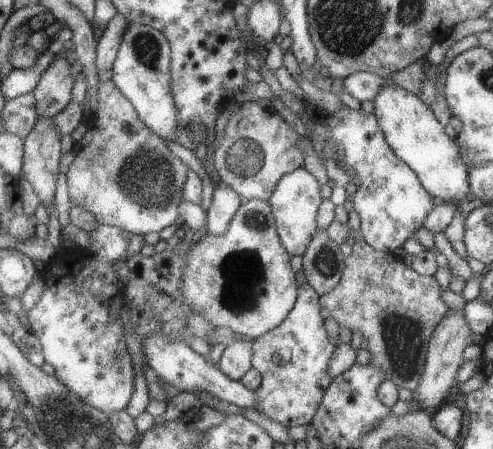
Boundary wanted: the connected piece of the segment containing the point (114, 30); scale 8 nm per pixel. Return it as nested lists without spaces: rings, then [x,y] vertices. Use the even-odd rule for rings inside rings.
[[[119,13],[109,20],[101,37],[97,40],[95,54],[95,70],[99,82],[107,82],[112,77],[112,64],[119,48],[119,40],[127,28],[129,20]]]

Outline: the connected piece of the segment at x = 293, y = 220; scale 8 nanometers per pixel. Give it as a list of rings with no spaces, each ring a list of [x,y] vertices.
[[[303,167],[282,176],[275,185],[271,196],[266,200],[269,204],[276,231],[285,252],[290,257],[301,258],[314,232],[317,230],[315,218],[317,206],[322,201],[320,184]]]

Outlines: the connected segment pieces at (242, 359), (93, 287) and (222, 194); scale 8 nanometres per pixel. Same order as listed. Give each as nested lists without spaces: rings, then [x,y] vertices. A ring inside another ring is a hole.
[[[233,340],[228,344],[218,360],[218,369],[231,380],[238,381],[251,364],[252,341]]]
[[[99,224],[89,234],[89,238],[91,248],[82,248],[76,244],[71,248],[59,247],[54,259],[46,263],[45,270],[40,274],[45,287],[27,315],[30,331],[41,344],[44,362],[55,370],[53,376],[79,400],[107,415],[124,409],[133,394],[131,357],[121,334],[121,311],[125,309],[124,285],[114,273],[113,262],[123,262],[137,254],[144,241],[142,236],[119,230],[115,226]]]
[[[217,183],[212,192],[210,205],[206,210],[207,232],[213,236],[221,236],[227,230],[229,220],[233,218],[241,201],[241,197],[235,194],[229,186]]]

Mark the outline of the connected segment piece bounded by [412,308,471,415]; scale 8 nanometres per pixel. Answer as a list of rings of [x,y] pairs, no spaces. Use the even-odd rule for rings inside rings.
[[[447,308],[447,312],[443,314],[443,318],[439,320],[439,324],[435,326],[429,337],[423,374],[419,379],[417,390],[412,392],[412,400],[417,400],[419,407],[430,415],[439,405],[445,402],[445,396],[447,396],[454,383],[457,383],[455,372],[463,362],[461,353],[470,341],[470,334],[471,330],[469,330],[469,326],[465,322],[463,308]]]

